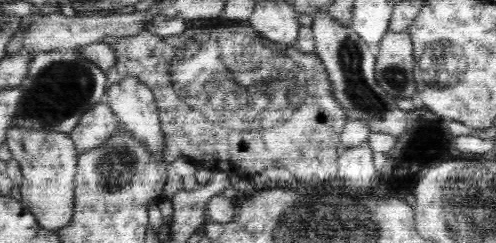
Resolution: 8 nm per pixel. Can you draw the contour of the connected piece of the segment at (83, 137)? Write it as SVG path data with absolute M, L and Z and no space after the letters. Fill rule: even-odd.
M104 101L95 104L88 113L82 115L68 136L74 141L79 154L84 154L85 151L108 142L108 138L112 138L112 134L121 127L109 103Z

